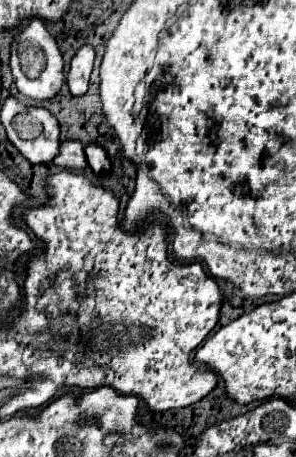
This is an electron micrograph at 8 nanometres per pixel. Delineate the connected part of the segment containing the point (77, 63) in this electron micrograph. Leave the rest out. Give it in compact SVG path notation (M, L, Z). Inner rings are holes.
M89 44L81 46L79 52L73 56L67 72L67 86L73 96L83 96L87 92L89 76L93 70L93 58L95 58L95 50Z

